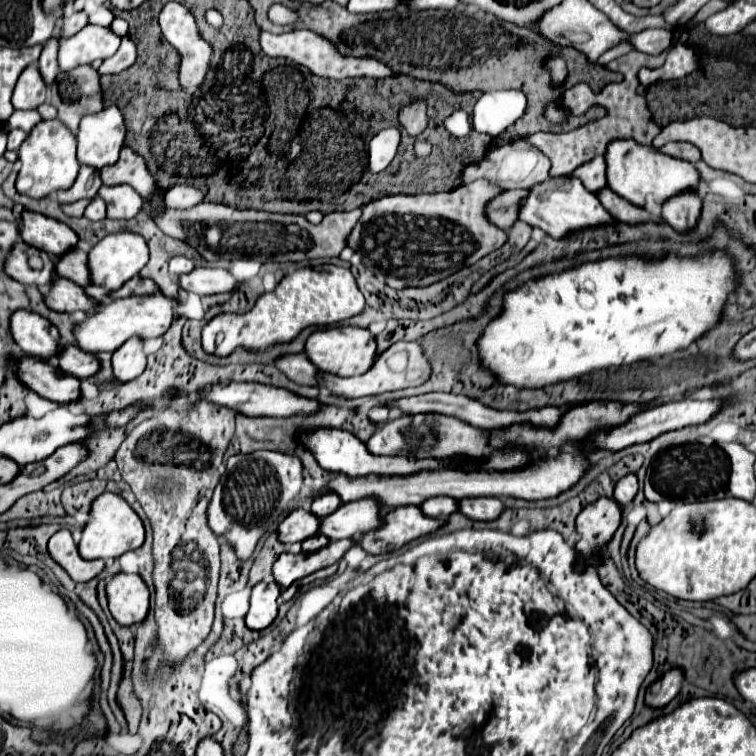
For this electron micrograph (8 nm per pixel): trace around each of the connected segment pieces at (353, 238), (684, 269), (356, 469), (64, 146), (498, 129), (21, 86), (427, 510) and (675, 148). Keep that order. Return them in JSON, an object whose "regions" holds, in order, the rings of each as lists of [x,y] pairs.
{"regions":[[[[479,178],[477,182],[459,186],[451,192],[415,196],[397,194],[373,200],[367,206],[363,206],[363,214],[357,226],[351,230],[347,246],[363,256],[363,264],[371,274],[381,278],[387,286],[395,290],[423,288],[435,284],[459,272],[461,268],[473,266],[475,262],[479,262],[481,258],[485,258],[487,254],[491,254],[507,242],[507,232],[493,226],[493,222],[489,222],[489,216],[485,214],[485,206],[501,192],[505,192],[501,186],[493,186],[493,182],[485,182],[483,178]]],[[[705,250],[703,258],[607,258],[587,262],[579,268],[545,276],[509,292],[501,316],[485,328],[479,340],[481,360],[501,382],[509,382],[517,388],[541,388],[559,380],[577,378],[595,368],[623,366],[677,352],[707,334],[721,320],[723,304],[735,286],[731,256],[723,252]]],[[[319,428],[313,432],[301,434],[301,444],[313,452],[319,466],[329,472],[343,472],[351,478],[355,476],[367,476],[367,474],[381,474],[381,476],[399,476],[399,474],[415,474],[417,470],[439,470],[445,468],[443,460],[411,460],[403,456],[373,456],[367,452],[367,446],[353,438],[353,434],[345,430],[331,430],[331,428]]],[[[59,120],[39,122],[31,130],[29,138],[21,144],[21,150],[19,150],[21,170],[19,170],[19,176],[15,182],[17,192],[25,194],[29,198],[41,200],[41,198],[47,198],[51,192],[69,190],[77,178],[77,172],[79,172],[75,148],[77,148],[77,140],[69,130],[65,130],[65,124],[61,124]]],[[[489,90],[473,110],[473,130],[497,136],[525,114],[527,98],[521,90]]],[[[31,64],[17,80],[11,104],[15,110],[35,110],[47,100],[47,84],[41,80],[37,64]]],[[[433,496],[433,498],[427,498],[419,508],[429,518],[447,518],[449,514],[457,512],[457,500],[449,496]]],[[[669,142],[665,146],[659,148],[659,152],[667,154],[667,156],[673,156],[673,158],[681,158],[681,160],[687,160],[687,162],[697,162],[701,160],[701,152],[689,144],[689,142]]]]}

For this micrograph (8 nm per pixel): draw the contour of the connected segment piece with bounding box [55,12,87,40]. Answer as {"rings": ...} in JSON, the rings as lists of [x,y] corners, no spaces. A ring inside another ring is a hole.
{"rings":[[[71,12],[71,14],[65,16],[65,22],[61,24],[61,30],[55,38],[57,40],[59,38],[69,38],[69,36],[77,34],[77,30],[81,30],[85,24],[87,24],[87,14],[85,12]]]}

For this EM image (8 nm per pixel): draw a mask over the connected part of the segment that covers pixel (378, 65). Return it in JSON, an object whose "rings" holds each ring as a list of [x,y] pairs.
{"rings":[[[293,30],[293,32],[285,32],[285,34],[271,34],[271,32],[261,32],[261,50],[271,56],[271,58],[289,58],[295,64],[307,66],[313,74],[321,76],[321,78],[333,78],[333,80],[345,80],[345,78],[359,78],[359,76],[367,76],[367,78],[387,78],[387,76],[395,76],[393,70],[389,70],[389,66],[385,66],[383,62],[377,62],[375,58],[345,58],[341,54],[337,54],[335,46],[319,36],[313,34],[311,30]]]}

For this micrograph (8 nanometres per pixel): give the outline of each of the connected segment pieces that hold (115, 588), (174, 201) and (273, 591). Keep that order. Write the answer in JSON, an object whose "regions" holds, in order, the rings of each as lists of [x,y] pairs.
{"regions":[[[[117,574],[107,584],[107,598],[111,616],[121,626],[135,626],[143,622],[149,612],[149,590],[137,574]]],[[[173,186],[165,192],[165,202],[171,208],[191,208],[205,198],[205,192],[195,186]]],[[[259,582],[251,592],[251,608],[245,616],[249,630],[263,630],[277,618],[277,598],[281,588],[275,582]]]]}

